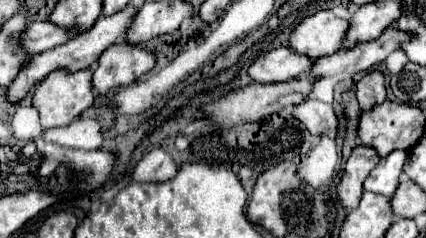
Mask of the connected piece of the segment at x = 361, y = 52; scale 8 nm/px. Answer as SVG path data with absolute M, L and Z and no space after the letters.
M388 27L382 33L382 37L376 41L356 43L350 49L342 49L334 55L316 59L310 75L330 77L330 75L340 75L340 73L364 73L372 65L382 63L392 51L402 49L400 43L404 43L404 39L410 39L410 33Z

